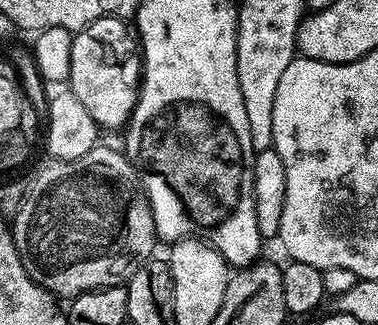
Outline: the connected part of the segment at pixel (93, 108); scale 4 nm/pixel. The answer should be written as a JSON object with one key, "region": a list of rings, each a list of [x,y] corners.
{"region":[[[100,19],[72,36],[68,90],[79,97],[98,128],[124,128],[137,104],[143,74],[143,52],[134,28],[126,20]]]}

